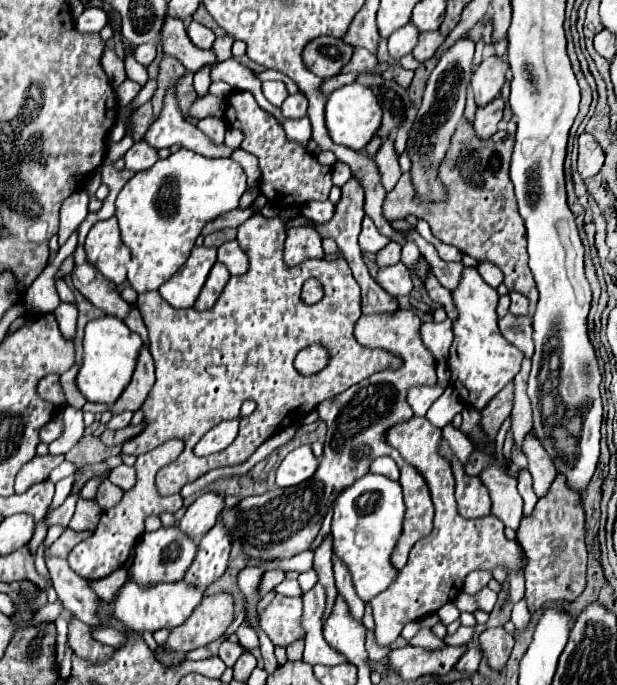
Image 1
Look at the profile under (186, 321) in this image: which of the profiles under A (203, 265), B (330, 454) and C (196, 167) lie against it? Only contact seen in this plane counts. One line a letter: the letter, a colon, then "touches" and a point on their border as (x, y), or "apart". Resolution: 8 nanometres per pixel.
A: touches (171, 304)
B: touches (374, 372)
C: touches (148, 290)

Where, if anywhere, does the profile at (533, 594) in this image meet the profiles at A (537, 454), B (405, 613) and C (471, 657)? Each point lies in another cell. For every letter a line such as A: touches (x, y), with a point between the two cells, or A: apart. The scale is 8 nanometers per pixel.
A: touches (549, 486)
B: touches (523, 565)
C: apart

